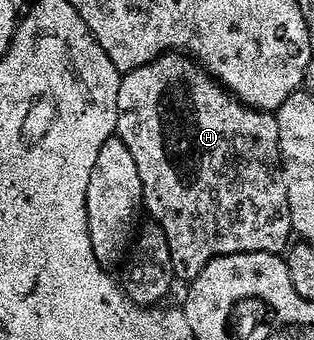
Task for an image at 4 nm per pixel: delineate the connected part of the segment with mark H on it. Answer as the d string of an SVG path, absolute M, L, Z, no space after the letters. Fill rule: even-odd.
M166 53L154 63L125 73L120 79L118 91L118 127L116 136L130 147L130 155L134 155L134 163L138 163L138 175L142 175L144 188L144 208L147 216L155 224L166 231L166 239L170 243L172 256L172 272L185 283L195 281L196 276L214 259L229 257L239 253L275 253L283 254L289 248L294 237L292 216L290 215L290 199L288 198L288 182L284 180L284 167L280 155L280 128L275 113L263 113L251 109L232 96L215 77L211 77L193 58L183 53Z

